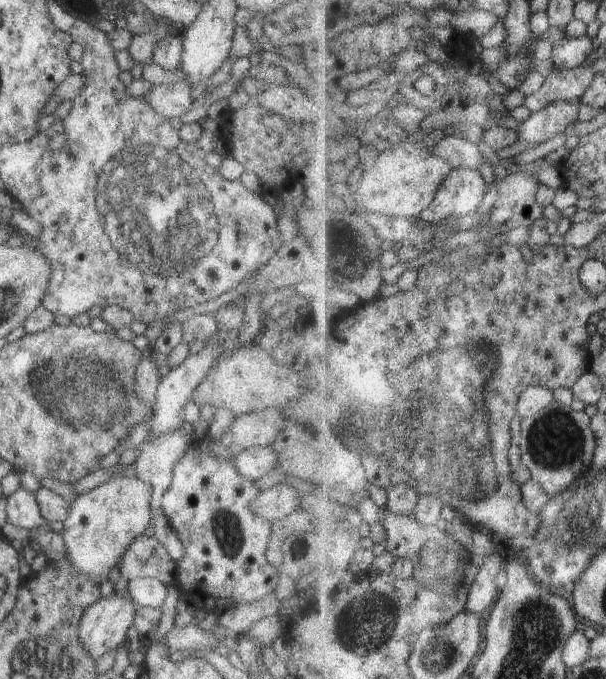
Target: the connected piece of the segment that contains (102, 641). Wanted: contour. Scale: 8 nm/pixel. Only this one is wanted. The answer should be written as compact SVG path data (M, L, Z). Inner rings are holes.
M127 592L122 595L113 593L109 597L101 597L88 606L78 623L78 638L86 648L86 652L90 654L90 658L96 661L106 652L122 648L127 639L126 632L132 626L135 614L136 605Z

